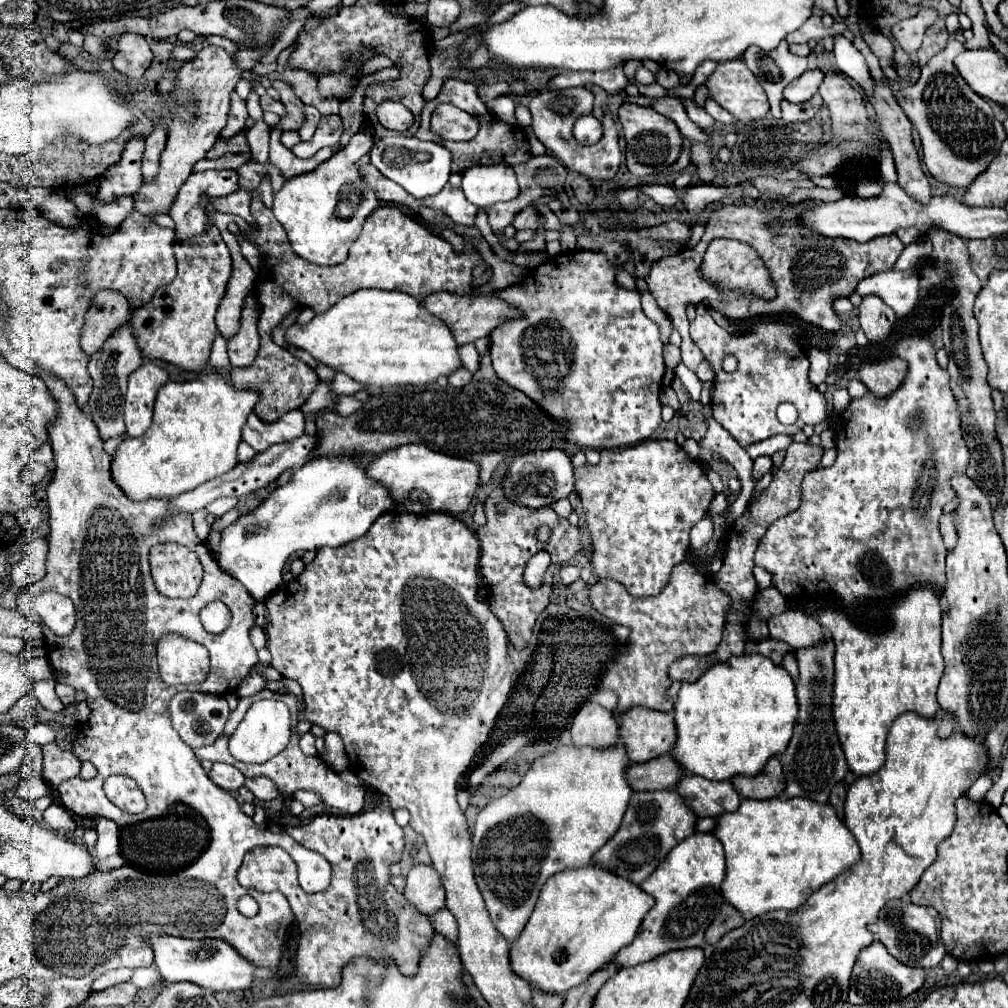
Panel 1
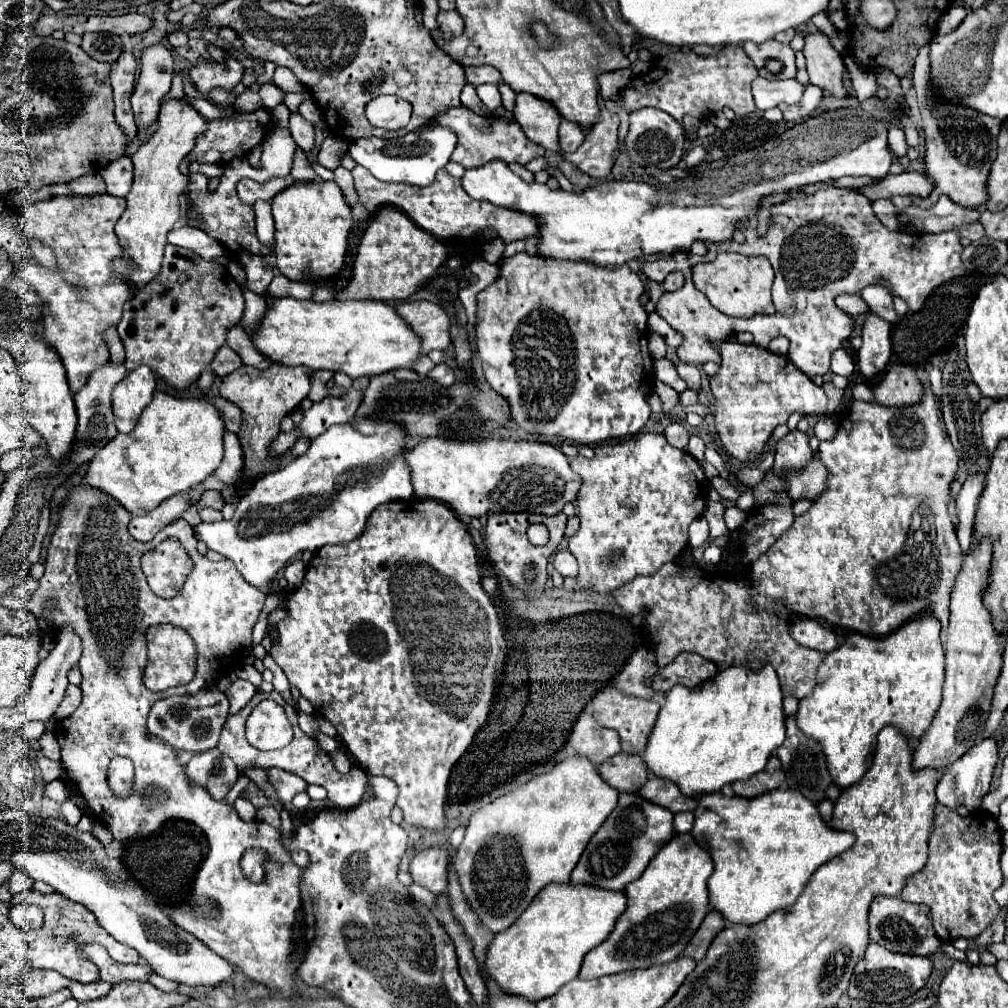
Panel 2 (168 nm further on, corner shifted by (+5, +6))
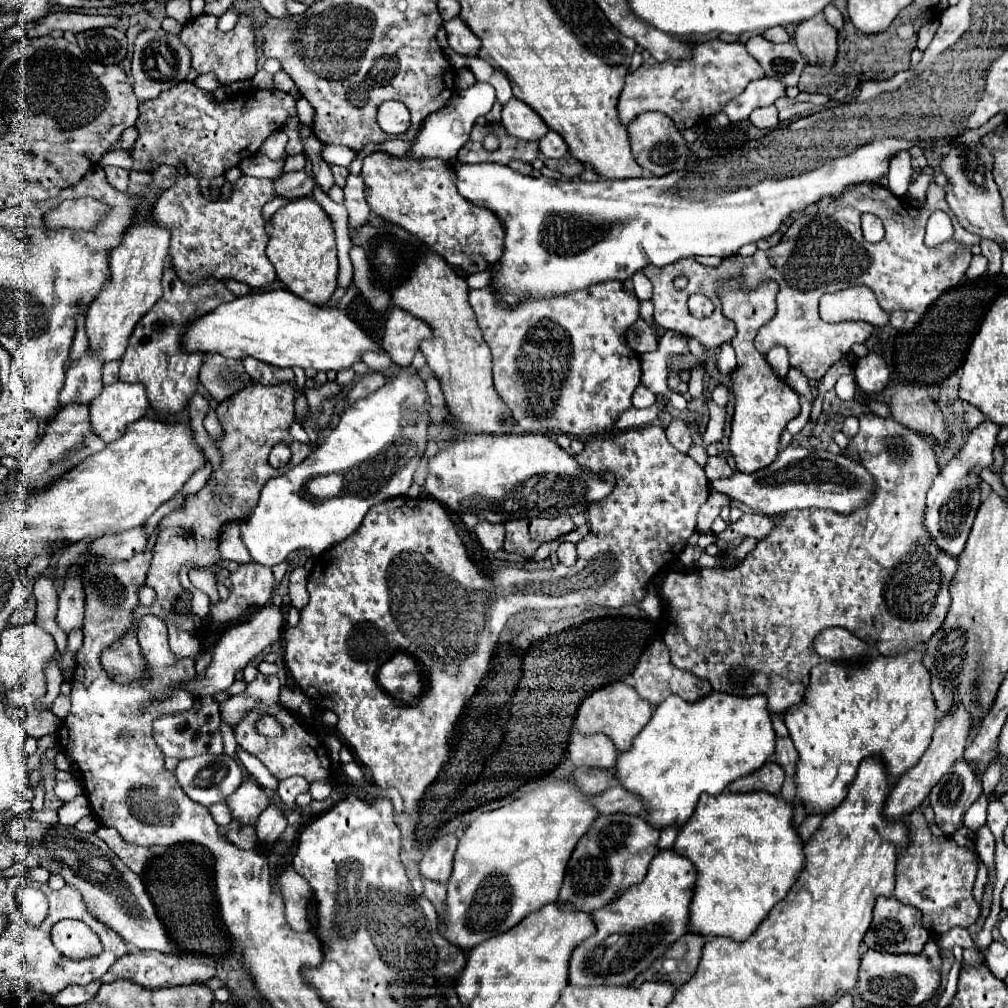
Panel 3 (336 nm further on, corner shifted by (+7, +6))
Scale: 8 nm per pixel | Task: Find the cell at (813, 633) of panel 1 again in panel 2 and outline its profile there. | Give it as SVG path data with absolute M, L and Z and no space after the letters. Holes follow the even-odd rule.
M816 620L794 622L790 626L790 634L798 644L814 648L814 650L824 652L824 654L832 652L838 646L838 636L832 630L828 630L822 624L818 624Z

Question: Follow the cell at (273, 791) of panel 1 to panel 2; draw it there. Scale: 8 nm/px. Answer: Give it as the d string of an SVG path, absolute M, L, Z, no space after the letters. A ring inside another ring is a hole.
M268 768L268 782L274 788L274 792L282 804L290 802L298 792L304 792L308 786L302 778L294 776L292 772L276 770L276 768Z

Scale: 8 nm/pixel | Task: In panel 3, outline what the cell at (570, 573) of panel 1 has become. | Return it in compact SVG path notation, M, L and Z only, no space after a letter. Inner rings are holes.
M562 542L562 544L558 546L556 554L558 554L558 560L560 560L562 564L572 566L572 564L576 562L576 544L572 544L572 542Z

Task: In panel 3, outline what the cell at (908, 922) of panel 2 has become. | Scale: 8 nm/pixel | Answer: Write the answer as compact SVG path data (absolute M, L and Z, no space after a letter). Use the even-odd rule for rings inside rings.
M878 898L876 908L874 908L874 920L864 936L864 942L868 948L878 950L878 952L890 952L890 954L920 954L924 944L928 942L930 934L922 926L922 914L898 902L896 898Z

